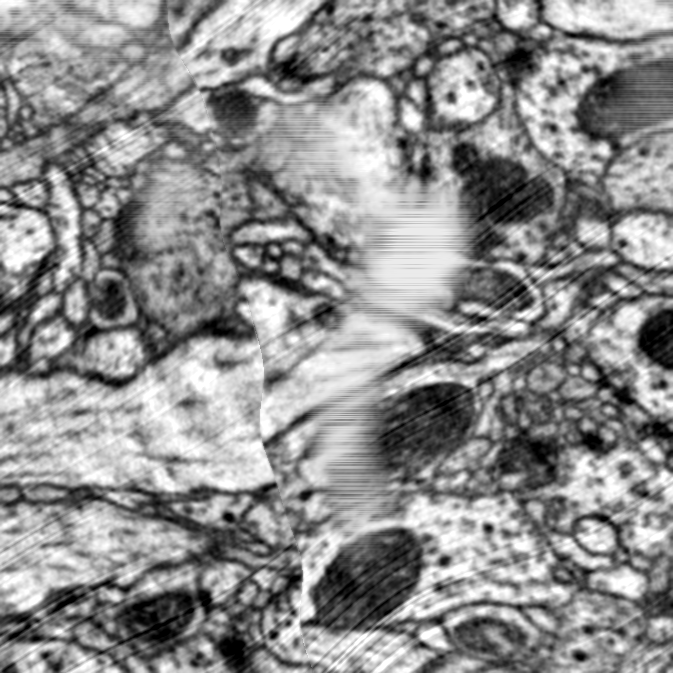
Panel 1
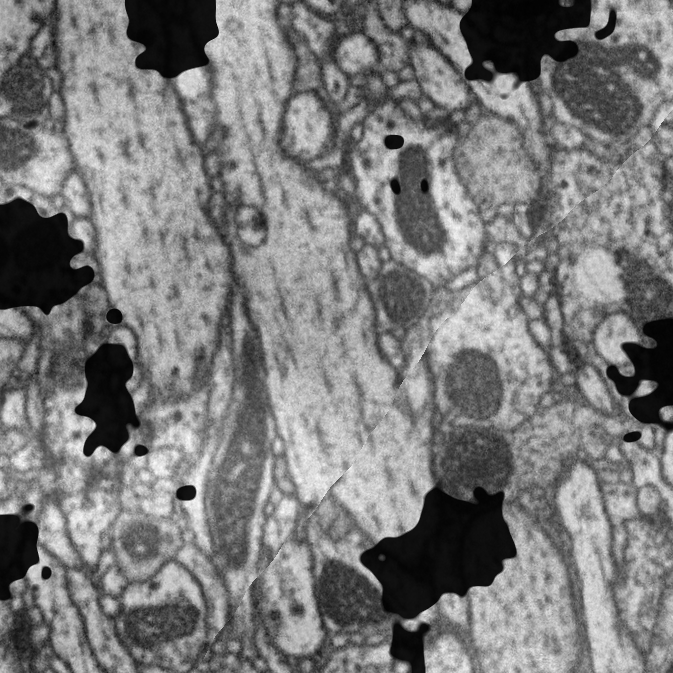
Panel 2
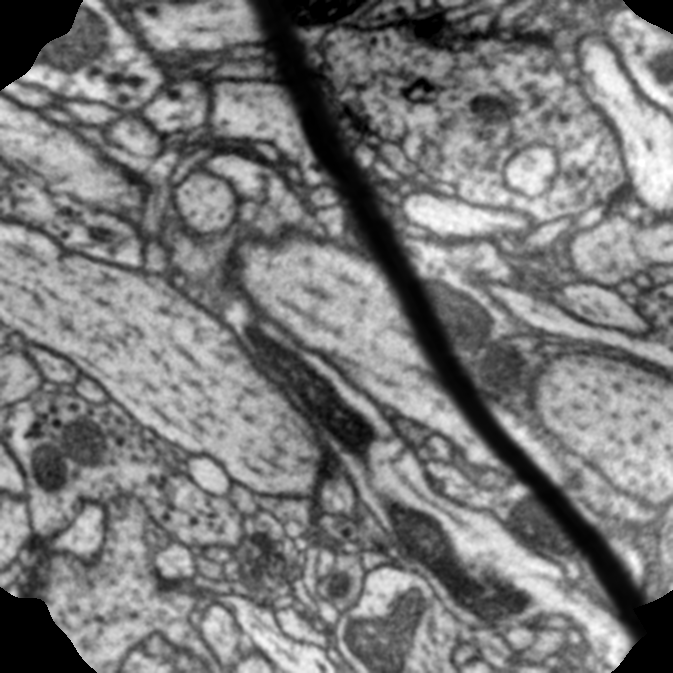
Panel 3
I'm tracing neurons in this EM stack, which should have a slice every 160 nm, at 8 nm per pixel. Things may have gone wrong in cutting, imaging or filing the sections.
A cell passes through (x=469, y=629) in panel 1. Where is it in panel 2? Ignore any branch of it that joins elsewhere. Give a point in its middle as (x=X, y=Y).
(x=111, y=656)

